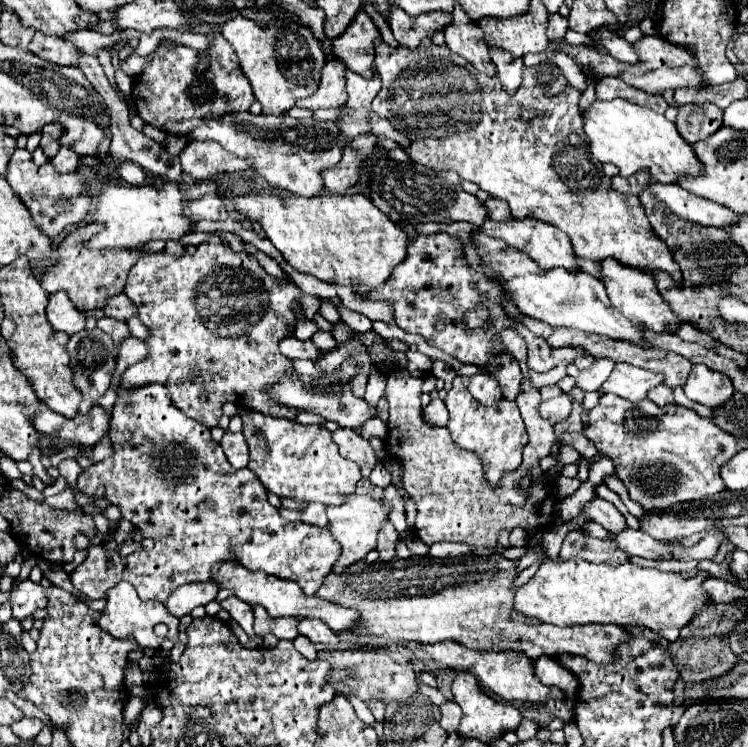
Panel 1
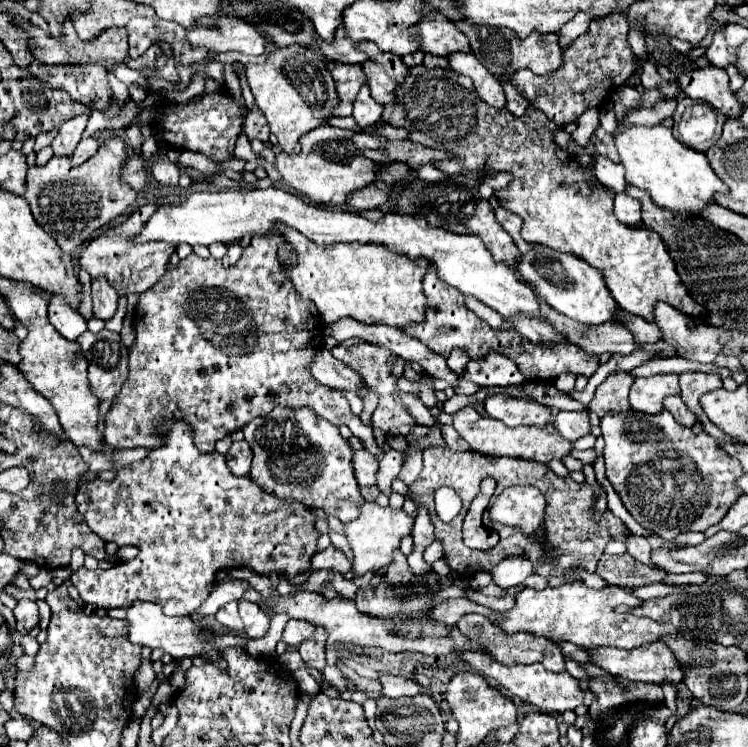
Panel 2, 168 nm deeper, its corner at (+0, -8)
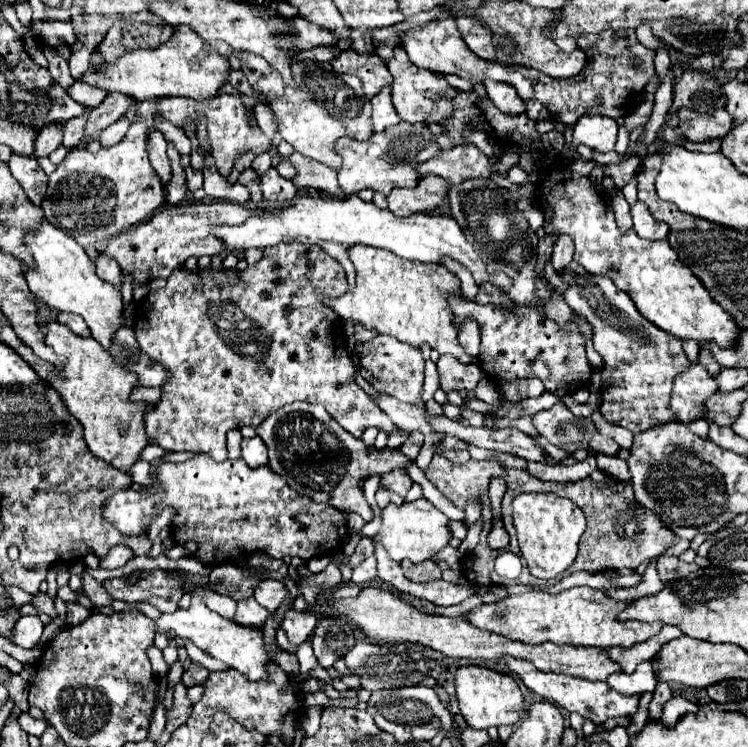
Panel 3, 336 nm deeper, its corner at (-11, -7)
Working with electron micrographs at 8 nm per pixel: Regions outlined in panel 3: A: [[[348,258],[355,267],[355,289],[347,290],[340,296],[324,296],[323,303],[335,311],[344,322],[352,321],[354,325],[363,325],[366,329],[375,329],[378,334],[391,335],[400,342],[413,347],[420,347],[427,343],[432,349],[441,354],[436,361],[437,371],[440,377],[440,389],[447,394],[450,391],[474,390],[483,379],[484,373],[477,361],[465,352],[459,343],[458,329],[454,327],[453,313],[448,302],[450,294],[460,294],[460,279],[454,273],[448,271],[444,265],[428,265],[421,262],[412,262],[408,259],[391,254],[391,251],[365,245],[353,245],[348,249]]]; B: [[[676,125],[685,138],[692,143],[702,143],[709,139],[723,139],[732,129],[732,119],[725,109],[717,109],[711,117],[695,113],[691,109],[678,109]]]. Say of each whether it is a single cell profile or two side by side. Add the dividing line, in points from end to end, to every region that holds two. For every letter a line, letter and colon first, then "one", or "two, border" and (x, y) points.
A: two, border (441, 354), (452, 354), (464, 363), (473, 361)
B: one

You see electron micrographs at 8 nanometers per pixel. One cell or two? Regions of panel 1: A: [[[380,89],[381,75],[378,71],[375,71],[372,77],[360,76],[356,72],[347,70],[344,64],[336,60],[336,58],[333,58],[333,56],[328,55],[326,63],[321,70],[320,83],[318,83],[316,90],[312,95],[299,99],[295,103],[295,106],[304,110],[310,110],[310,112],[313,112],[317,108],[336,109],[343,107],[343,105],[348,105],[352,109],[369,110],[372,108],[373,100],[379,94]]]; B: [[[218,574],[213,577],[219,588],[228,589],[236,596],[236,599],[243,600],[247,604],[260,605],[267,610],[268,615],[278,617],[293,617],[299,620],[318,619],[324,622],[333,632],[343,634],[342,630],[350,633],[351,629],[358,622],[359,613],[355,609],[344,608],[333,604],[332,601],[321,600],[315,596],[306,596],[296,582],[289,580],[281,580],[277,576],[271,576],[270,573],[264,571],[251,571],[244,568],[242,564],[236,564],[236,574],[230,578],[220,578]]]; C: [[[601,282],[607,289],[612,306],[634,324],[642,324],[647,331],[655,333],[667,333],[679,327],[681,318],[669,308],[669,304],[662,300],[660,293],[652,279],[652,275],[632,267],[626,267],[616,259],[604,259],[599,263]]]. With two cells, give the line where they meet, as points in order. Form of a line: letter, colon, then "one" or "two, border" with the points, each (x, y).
A: two, border (346, 69), (344, 72), (345, 104)
B: one
C: one

